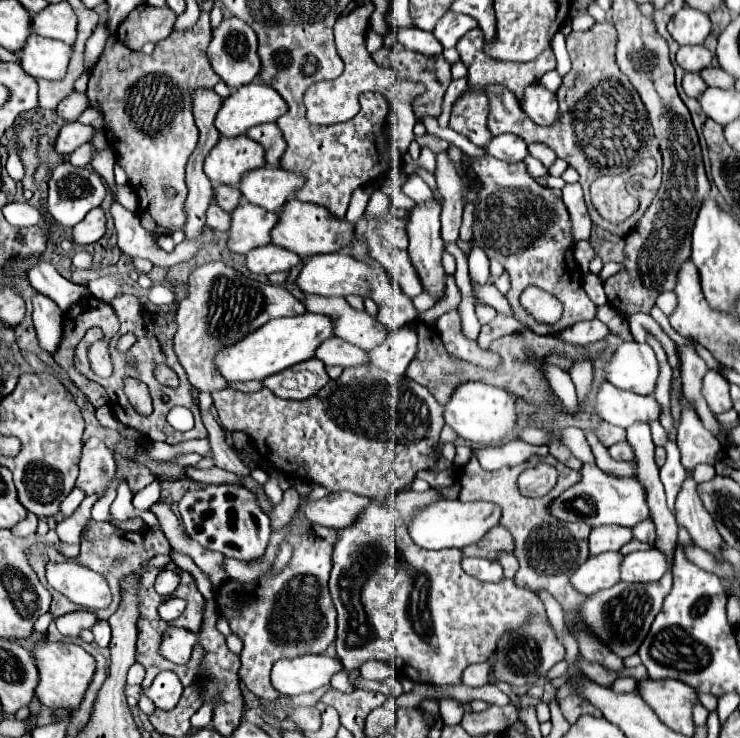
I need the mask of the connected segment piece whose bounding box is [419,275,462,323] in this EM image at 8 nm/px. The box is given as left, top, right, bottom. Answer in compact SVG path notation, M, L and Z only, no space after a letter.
M449 275L446 280L445 296L432 308L420 314L419 318L426 323L438 319L444 313L457 309L461 300L461 292L456 285L454 275Z

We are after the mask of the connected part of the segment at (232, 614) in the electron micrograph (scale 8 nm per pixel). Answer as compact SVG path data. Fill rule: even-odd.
M297 512L289 522L287 542L293 548L293 556L281 572L273 574L269 568L261 578L249 584L229 578L217 590L215 598L223 616L229 620L231 630L243 640L239 670L241 680L261 700L269 702L281 698L269 680L273 664L281 658L323 654L335 640L337 630L337 612L327 588L337 530L313 524L301 516L301 512Z

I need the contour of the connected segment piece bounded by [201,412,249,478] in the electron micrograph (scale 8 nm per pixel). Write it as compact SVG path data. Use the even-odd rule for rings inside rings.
M201 412L203 416L203 424L209 432L209 440L211 440L211 456L215 460L215 464L223 470L229 470L241 478L249 478L249 468L239 460L239 456L233 452L233 448L225 442L225 434L223 428L217 424L215 416L211 412Z

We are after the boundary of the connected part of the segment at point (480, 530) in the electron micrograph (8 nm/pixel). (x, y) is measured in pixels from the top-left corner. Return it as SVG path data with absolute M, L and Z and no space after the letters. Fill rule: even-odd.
M441 500L419 510L411 524L409 534L415 544L429 548L429 550L443 550L443 548L465 548L469 544L477 544L493 526L499 524L501 508L491 502L461 502L461 500Z

